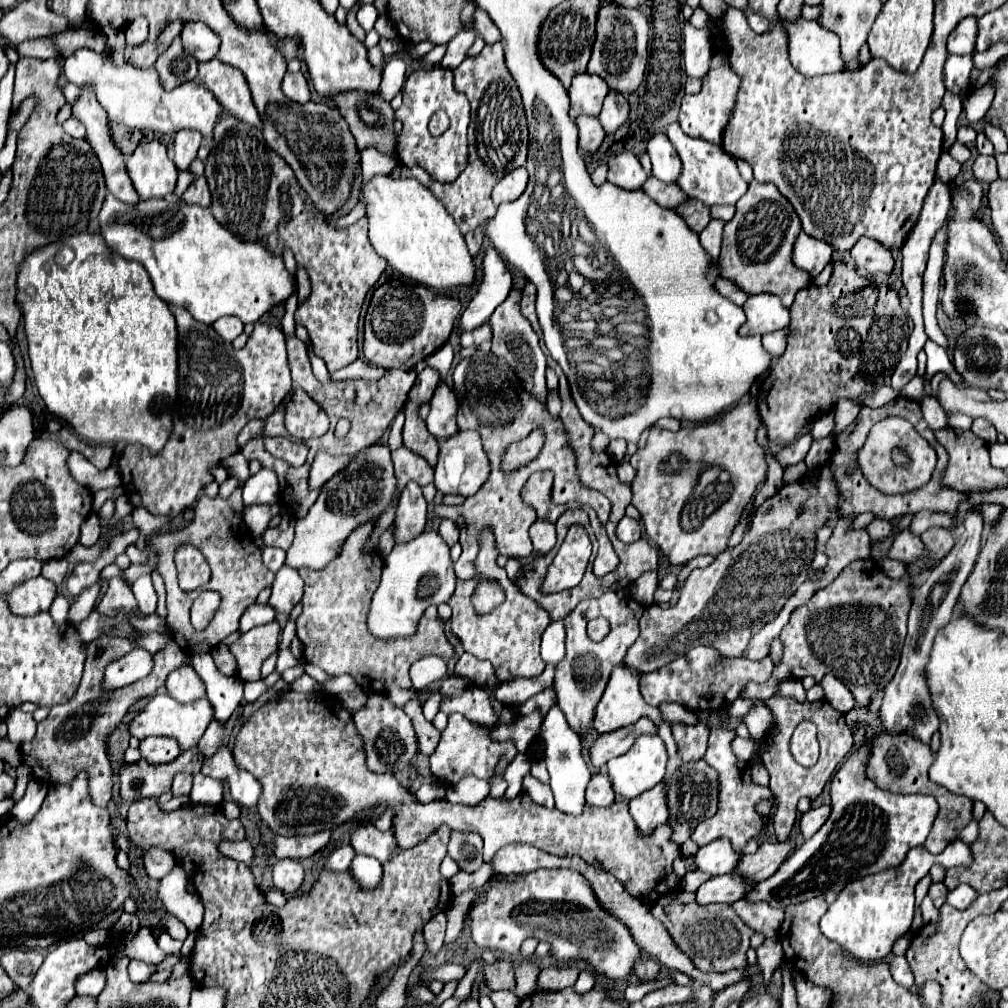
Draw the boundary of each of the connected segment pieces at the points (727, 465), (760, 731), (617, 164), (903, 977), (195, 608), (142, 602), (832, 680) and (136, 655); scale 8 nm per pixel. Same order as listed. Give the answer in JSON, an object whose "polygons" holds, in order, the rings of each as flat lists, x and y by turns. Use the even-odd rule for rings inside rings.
{"polygons":[[[738,403,724,415,724,421,684,427,676,433,652,429,646,449,632,455,630,463,637,471,632,483,632,505,640,511,650,541,668,555,672,565,684,565,698,555,722,553,756,487,766,481,768,463,752,431,754,417,758,417,754,405],[654,433,660,437,654,437],[702,465,720,465,726,479,700,481],[728,481,732,489,728,489]],[[756,699,752,709,748,711,744,723,746,723,752,739,764,739,774,725,774,713,768,709,768,705,764,705,762,699]],[[620,153,614,155,610,161,608,181,622,187,622,189,640,189,648,175,644,173,638,157,634,153]],[[894,957,894,961,890,963,890,973,892,973,892,979,898,985,904,985,906,989,910,989,914,985,914,975,910,971,906,957]],[[204,589,192,605,192,625,194,625,194,629,204,629,212,621,212,617,216,615,218,607,220,607,220,593]],[[150,575,138,577,138,579,134,581,134,585,132,585,132,593,134,593,134,597,136,597,136,601,138,601,138,609,140,609,142,613,146,613,146,615,154,613,154,609,156,609,156,591,154,591,154,587,152,587]],[[828,673,828,675,824,675,824,679,822,679,820,685,824,687,824,699,826,699,834,709,838,709,840,713,848,713,848,711,854,709,854,703,856,703,856,701,854,701,850,689,848,689,842,681,838,681,836,677,832,677,832,675]],[[134,649,120,657,118,661,112,661,104,673,104,689,116,689,126,687,142,677,146,677,152,671,152,655,144,649]]]}

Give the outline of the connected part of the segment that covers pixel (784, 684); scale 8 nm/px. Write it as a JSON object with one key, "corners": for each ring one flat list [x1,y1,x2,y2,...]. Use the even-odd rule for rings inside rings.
{"corners":[[784,679,778,683,778,689,774,697,786,697,786,699,796,699,796,701,806,701,806,691,802,687,800,679]]}

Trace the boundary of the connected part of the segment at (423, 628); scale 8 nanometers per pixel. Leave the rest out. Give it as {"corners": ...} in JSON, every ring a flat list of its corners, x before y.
{"corners":[[372,523,360,525,348,535,342,553,324,569,300,569,304,581,304,613,296,619,296,633,304,645,308,663,318,665,328,675,352,675,364,691,386,691,388,687,410,689,408,669,424,655,440,655,450,661,456,655,454,645,446,639,444,621,438,617,437,606,430,606,420,621,416,637,400,641,380,641,366,629,368,601,380,583,382,559,378,555,364,555,362,543,368,539]]}

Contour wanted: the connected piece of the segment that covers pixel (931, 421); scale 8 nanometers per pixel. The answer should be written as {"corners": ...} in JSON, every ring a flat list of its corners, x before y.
{"corners":[[925,397,920,406,924,419,933,431,948,427,947,414,935,397]]}

